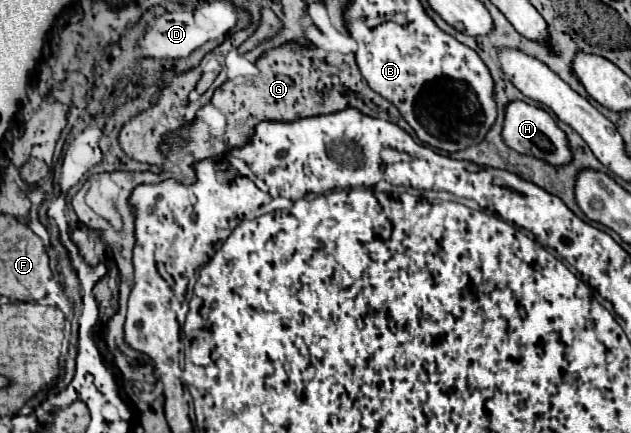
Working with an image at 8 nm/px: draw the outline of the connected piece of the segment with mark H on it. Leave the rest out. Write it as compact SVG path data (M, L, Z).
M513 100L513 104L505 106L505 118L503 118L503 130L501 130L503 142L521 152L521 154L529 154L529 156L537 156L547 160L549 164L565 164L571 160L571 152L567 146L567 138L563 134L563 130L555 124L555 120L541 108L531 106L527 102L521 100Z

